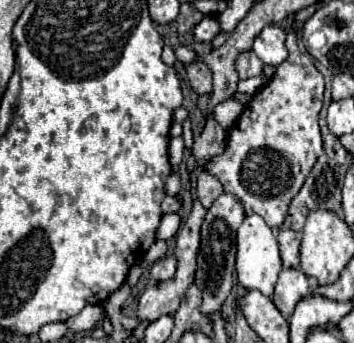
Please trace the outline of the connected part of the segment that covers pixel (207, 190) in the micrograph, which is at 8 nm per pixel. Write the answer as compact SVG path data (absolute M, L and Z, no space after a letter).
M198 174L198 200L208 210L214 200L222 194L222 184L210 174Z

